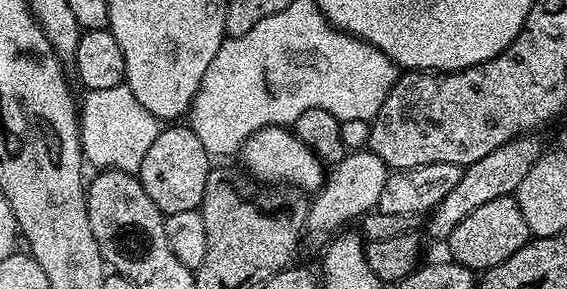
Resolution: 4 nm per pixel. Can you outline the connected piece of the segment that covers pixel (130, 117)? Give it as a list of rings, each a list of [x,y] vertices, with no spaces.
[[[125,84],[116,88],[91,90],[80,102],[80,133],[82,135],[82,156],[98,170],[119,170],[125,174],[137,175],[140,164],[152,140],[156,140],[160,120],[132,96]]]

